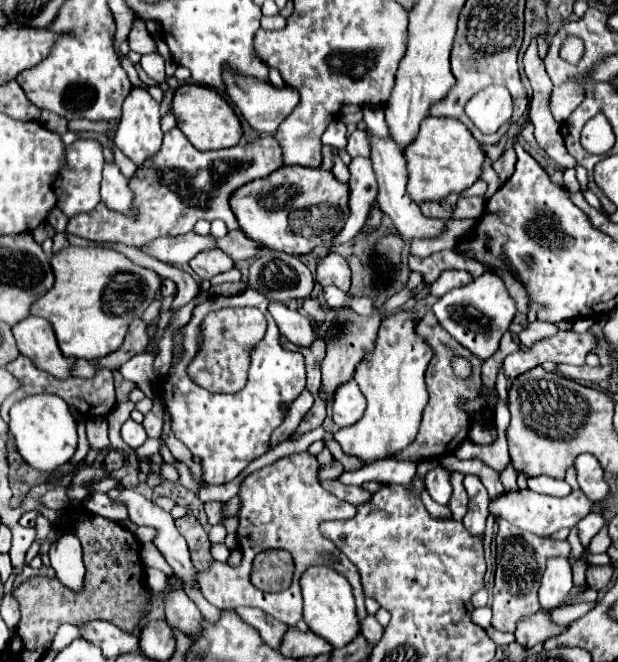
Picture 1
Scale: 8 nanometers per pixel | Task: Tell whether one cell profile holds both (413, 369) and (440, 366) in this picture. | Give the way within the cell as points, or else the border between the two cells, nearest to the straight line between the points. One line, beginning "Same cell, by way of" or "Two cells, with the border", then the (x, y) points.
Two cells, with the border (420, 424), (424, 408), (429, 400), (425, 373), (428, 364), (431, 362), (433, 352), (432, 347), (421, 335), (416, 334), (417, 320)

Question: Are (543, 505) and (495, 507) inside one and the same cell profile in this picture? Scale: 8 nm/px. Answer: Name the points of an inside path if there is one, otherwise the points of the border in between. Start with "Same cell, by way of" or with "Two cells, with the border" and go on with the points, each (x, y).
Same cell, by way of (532, 504)

